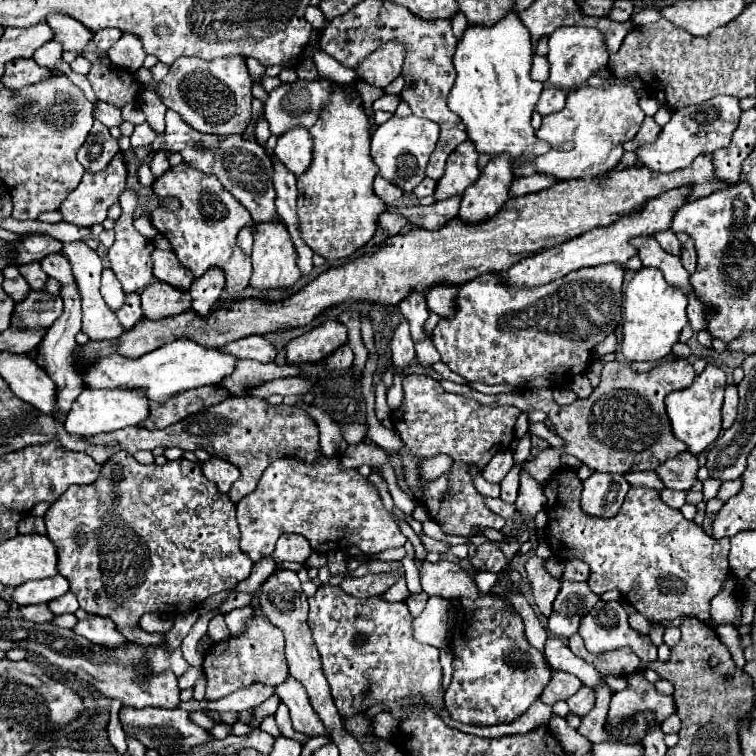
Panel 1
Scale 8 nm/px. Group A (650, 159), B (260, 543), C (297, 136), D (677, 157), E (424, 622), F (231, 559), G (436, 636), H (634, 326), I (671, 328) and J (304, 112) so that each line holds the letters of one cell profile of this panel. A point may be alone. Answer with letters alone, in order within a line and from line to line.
A D
B
C
E G
F
H I
J

